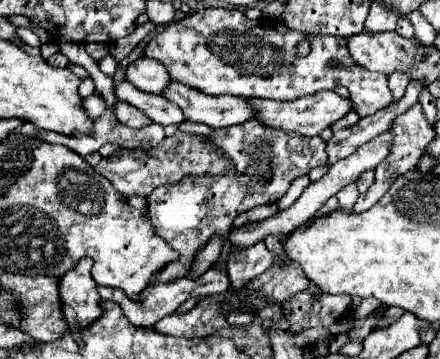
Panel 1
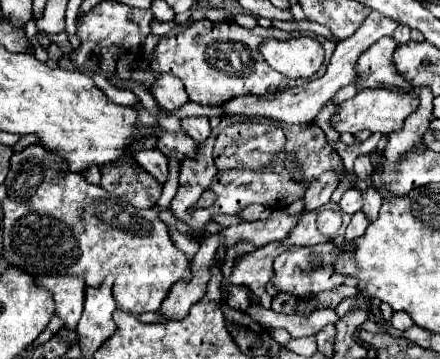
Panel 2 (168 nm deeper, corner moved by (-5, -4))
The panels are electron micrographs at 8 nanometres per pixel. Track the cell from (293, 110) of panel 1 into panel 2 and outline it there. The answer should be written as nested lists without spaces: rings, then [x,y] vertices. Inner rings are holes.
[[[383,88],[363,90],[337,106],[337,112],[331,116],[331,126],[337,132],[351,132],[351,134],[355,134],[359,130],[389,134],[389,132],[395,132],[403,126],[403,120],[417,108],[417,104],[419,104],[419,98],[413,92],[393,94],[389,90],[383,90]]]

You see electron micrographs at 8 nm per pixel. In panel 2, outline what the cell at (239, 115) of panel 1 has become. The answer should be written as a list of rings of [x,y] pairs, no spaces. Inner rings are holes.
[[[371,12],[367,16],[367,20],[361,24],[361,28],[345,40],[339,40],[331,62],[327,66],[327,72],[311,82],[305,82],[301,86],[295,88],[287,88],[281,92],[273,92],[273,94],[265,94],[265,96],[237,96],[227,100],[227,104],[219,106],[223,110],[225,116],[241,116],[241,118],[269,118],[269,120],[277,120],[283,124],[309,124],[311,120],[315,120],[315,116],[319,114],[319,110],[323,108],[325,102],[333,100],[335,92],[347,84],[355,84],[355,60],[379,38],[383,36],[393,36],[395,28],[399,24],[395,24],[395,20],[387,20],[387,16],[379,16],[379,12]]]

